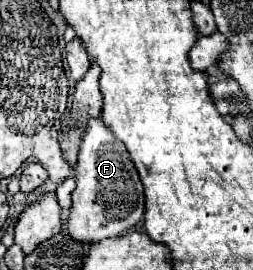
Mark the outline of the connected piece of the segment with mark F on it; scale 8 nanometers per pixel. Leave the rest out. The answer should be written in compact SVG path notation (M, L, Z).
M99 118L87 124L87 134L75 166L77 186L71 192L71 208L67 218L69 236L83 244L95 244L105 238L121 236L131 230L145 214L145 194L139 174L129 158L123 142L113 138Z

